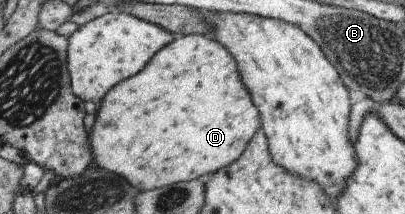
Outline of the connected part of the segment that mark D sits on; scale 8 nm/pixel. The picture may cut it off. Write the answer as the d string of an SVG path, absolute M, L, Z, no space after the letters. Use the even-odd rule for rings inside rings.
M190 34L186 37L180 37L178 41L170 43L166 49L162 49L162 53L158 53L158 57L154 57L154 61L150 61L150 65L138 75L138 77L130 77L130 81L122 81L122 85L118 85L118 89L112 89L110 95L106 97L106 101L102 103L102 109L100 109L100 115L98 115L98 121L92 125L90 130L89 140L92 141L92 147L94 147L94 164L96 164L100 169L104 171L109 171L110 173L115 173L124 177L130 185L134 185L134 189L142 187L141 192L150 191L153 189L158 189L158 187L176 185L178 181L186 179L200 179L200 177L208 175L213 175L221 169L228 168L237 159L240 159L245 153L246 148L249 147L250 141L254 139L258 131L262 128L262 118L261 113L258 111L258 107L254 105L252 101L252 95L248 91L248 87L244 85L244 79L242 79L242 73L240 73L240 67L238 67L238 61L234 59L234 55L230 53L229 49L226 49L222 42L214 41L214 38L210 36L205 36L202 34ZM138 107L156 107L156 117L154 117L154 127L138 127L140 121L144 119L140 109Z

